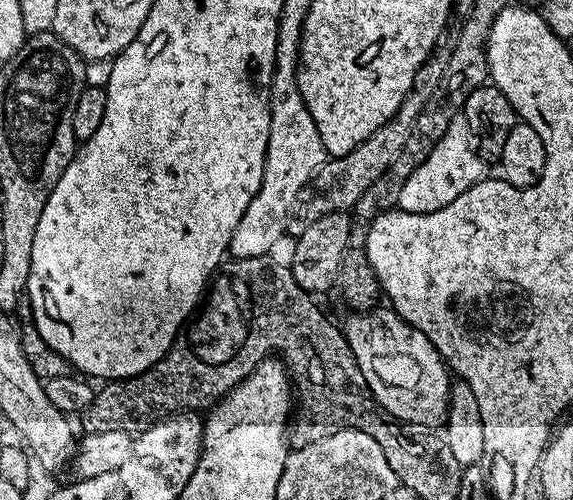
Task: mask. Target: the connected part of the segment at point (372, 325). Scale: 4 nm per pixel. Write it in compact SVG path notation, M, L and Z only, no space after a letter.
M375 307L358 316L350 315L346 325L344 324L344 332L347 343L352 347L352 355L356 355L356 363L364 374L372 395L395 421L411 421L414 425L434 425L445 418L450 402L452 379L446 375L447 366L425 333L416 331L416 327L409 325L399 313L395 313L389 307Z

